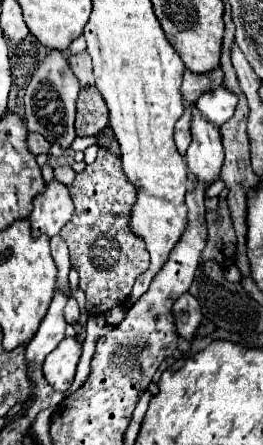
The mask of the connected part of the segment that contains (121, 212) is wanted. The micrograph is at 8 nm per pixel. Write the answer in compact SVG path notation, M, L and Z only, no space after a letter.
M100 147L96 161L76 175L70 193L76 213L62 227L60 237L66 241L72 267L80 275L80 289L86 293L86 311L90 315L106 313L128 299L136 277L142 275L150 263L144 239L132 235L132 227L128 227L136 203L136 187L128 183L120 157Z

